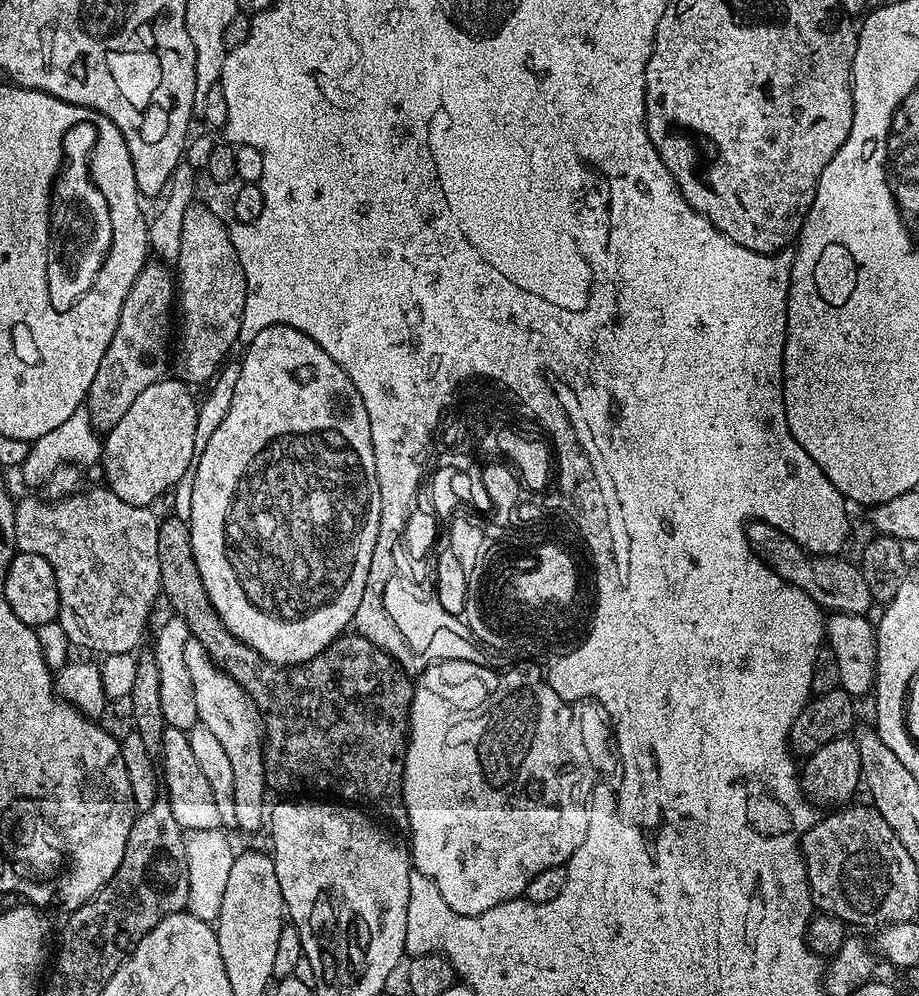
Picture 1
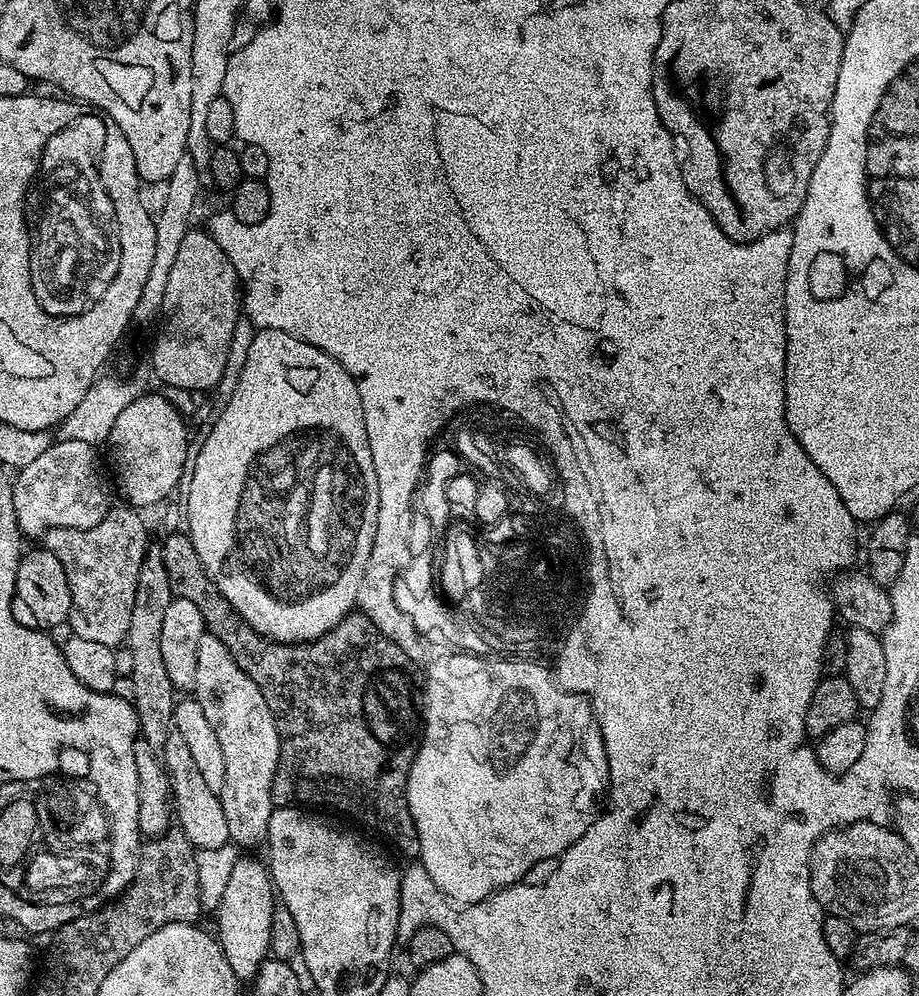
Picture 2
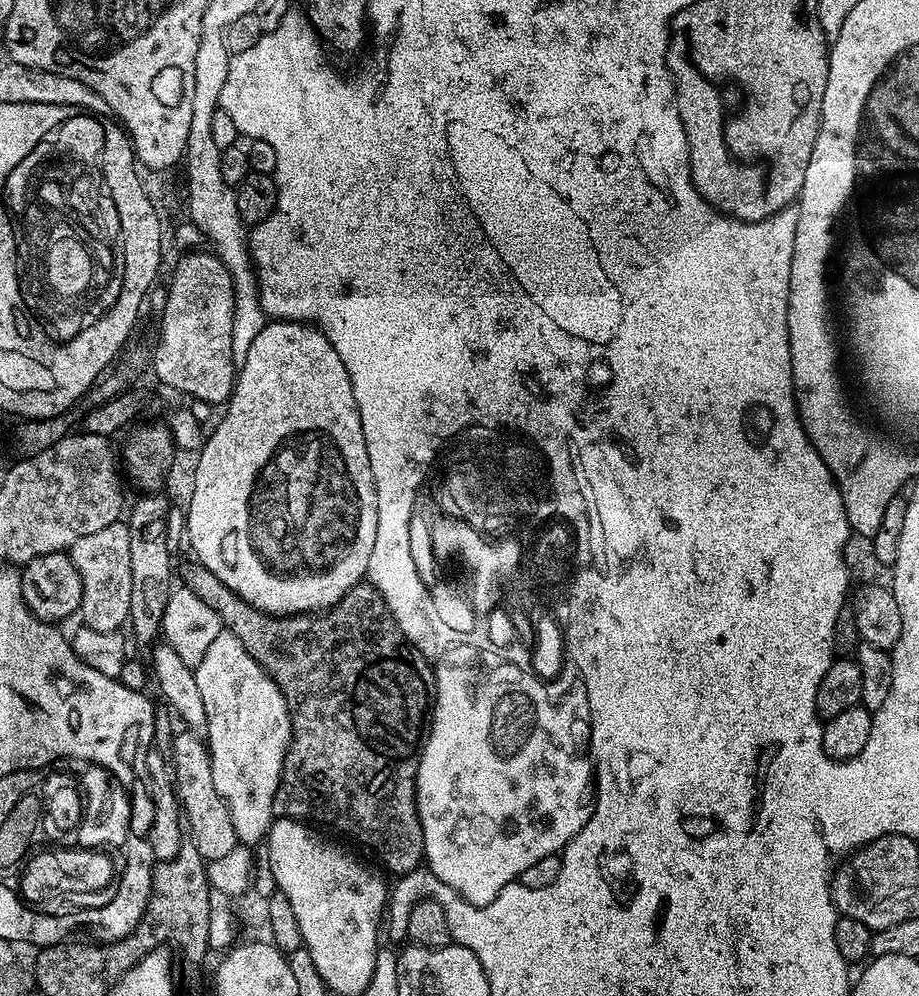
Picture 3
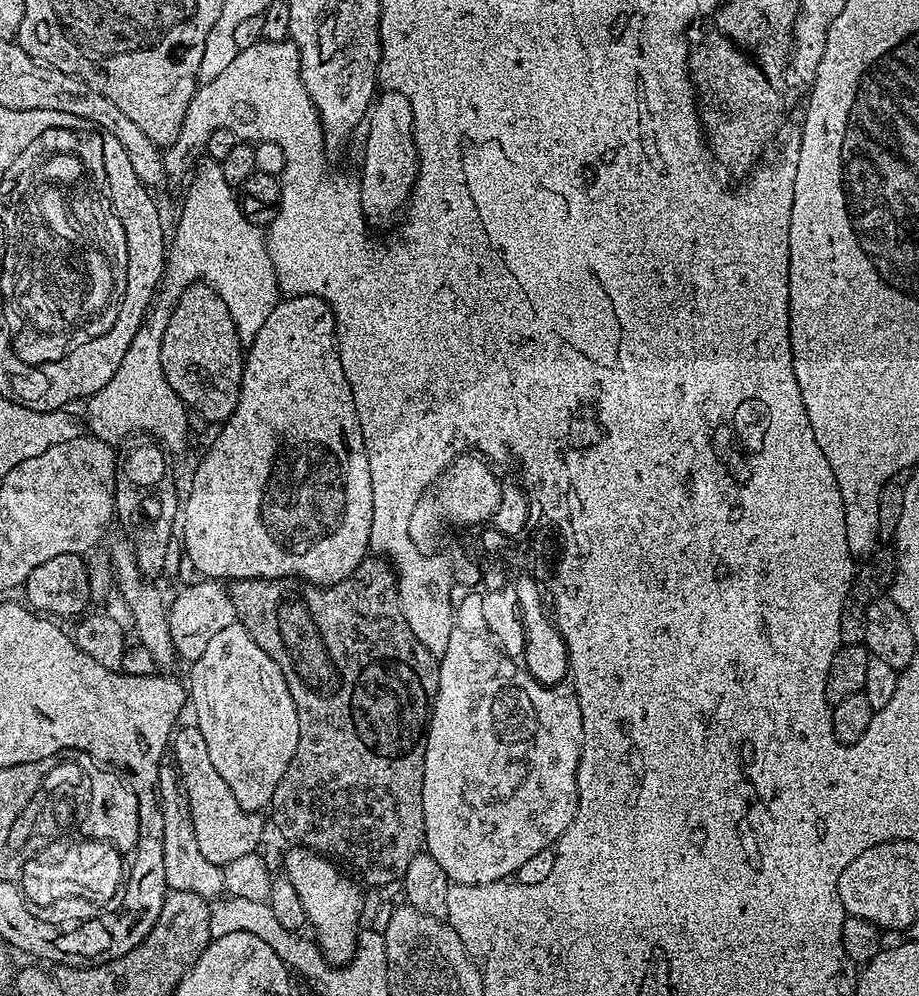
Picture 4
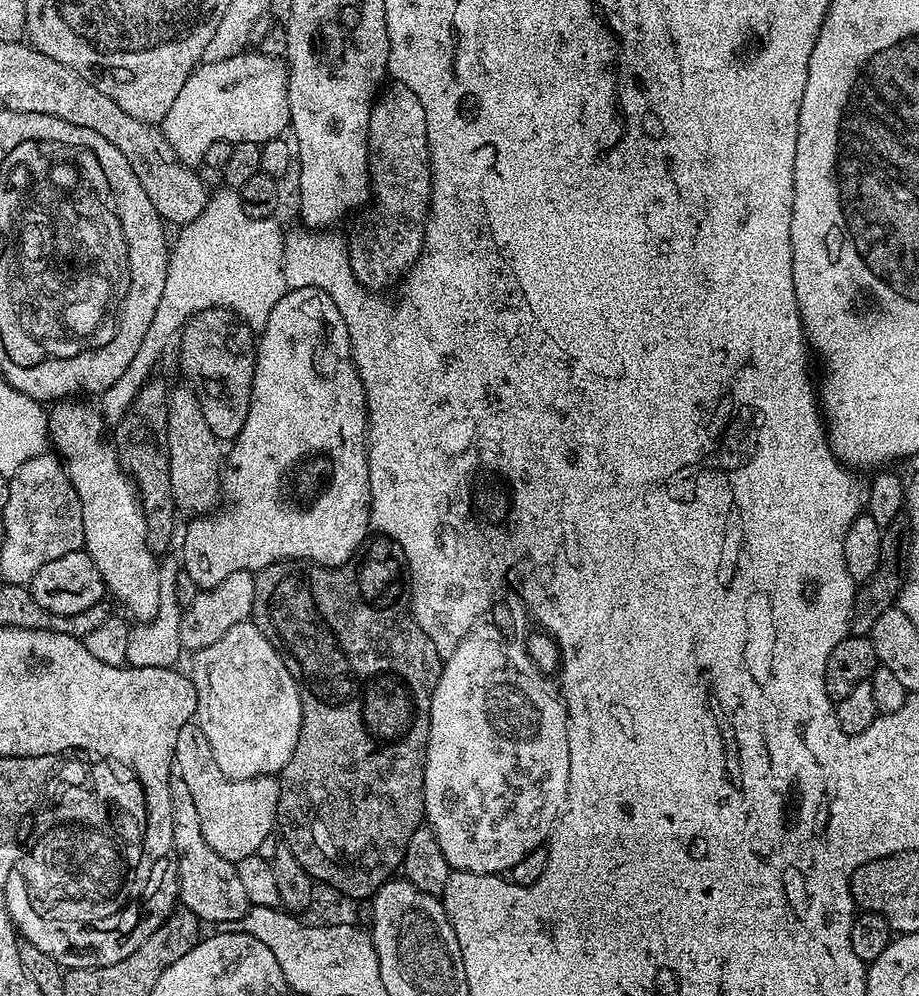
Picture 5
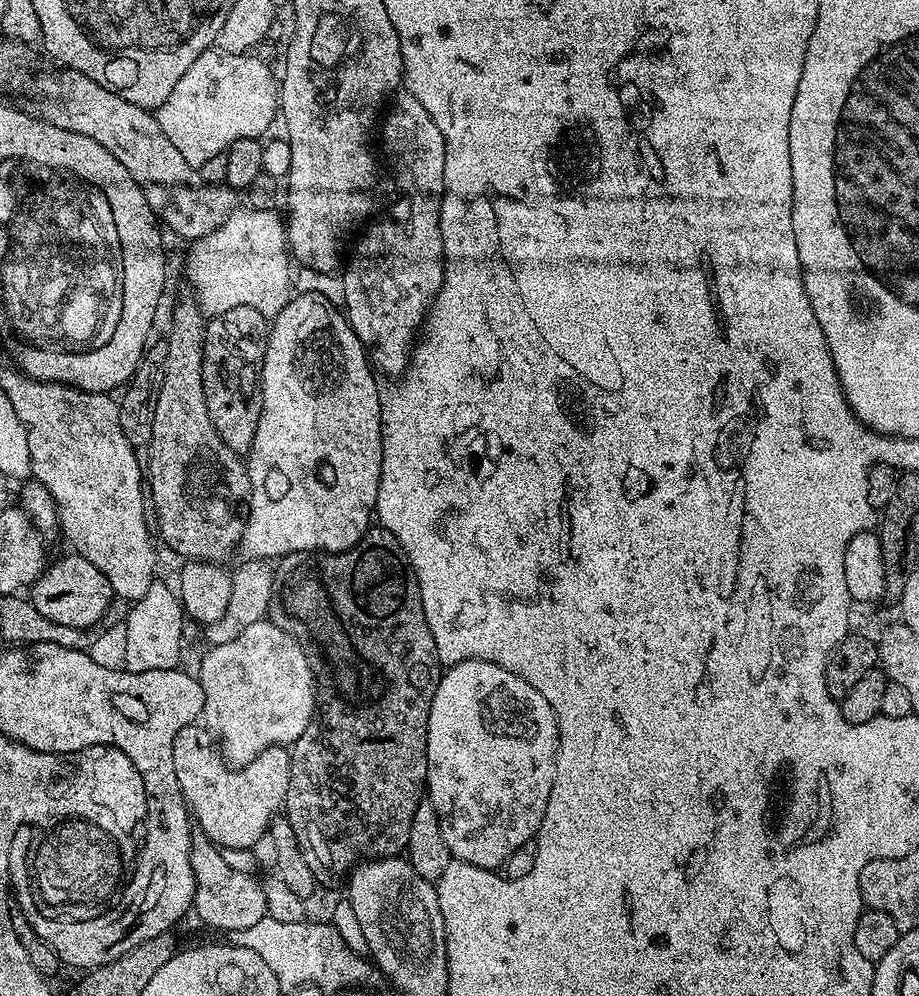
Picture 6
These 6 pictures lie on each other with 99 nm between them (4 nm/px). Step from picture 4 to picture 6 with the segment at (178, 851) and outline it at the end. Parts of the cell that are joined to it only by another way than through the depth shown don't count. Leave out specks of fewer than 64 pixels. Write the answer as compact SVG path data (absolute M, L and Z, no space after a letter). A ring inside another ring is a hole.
M193 831L190 864L194 870L196 889L192 908L200 915L202 923L217 928L221 934L247 930L268 915L263 883L235 868L224 856L227 855L213 844L205 832Z

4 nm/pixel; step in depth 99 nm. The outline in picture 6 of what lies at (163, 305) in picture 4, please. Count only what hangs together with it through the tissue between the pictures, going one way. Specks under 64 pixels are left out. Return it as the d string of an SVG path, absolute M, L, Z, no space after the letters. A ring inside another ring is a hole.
M237 207L218 230L210 230L210 234L189 248L192 249L188 252L188 284L192 287L194 303L205 317L226 314L226 310L234 310L234 306L250 306L258 310L258 314L271 318L277 316L294 295L294 264L288 251L288 230L285 217L279 211Z

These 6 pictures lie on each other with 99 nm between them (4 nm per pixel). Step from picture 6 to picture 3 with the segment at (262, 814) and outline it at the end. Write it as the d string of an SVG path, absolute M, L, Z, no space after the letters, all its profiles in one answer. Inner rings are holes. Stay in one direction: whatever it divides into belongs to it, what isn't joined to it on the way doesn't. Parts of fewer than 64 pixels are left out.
M180 730L173 735L170 749L172 777L176 780L176 797L180 799L183 819L186 821L186 832L190 835L190 843L198 850L205 862L214 858L222 858L230 854L238 846L234 834L234 822L230 822L230 810L226 802L214 790L214 774L212 763L208 757L208 748L203 739L200 740L195 731Z

